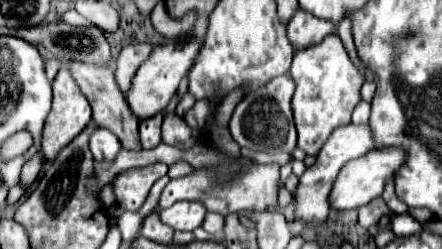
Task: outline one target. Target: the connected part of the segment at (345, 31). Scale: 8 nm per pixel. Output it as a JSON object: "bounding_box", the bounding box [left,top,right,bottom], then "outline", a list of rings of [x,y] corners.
{"bounding_box":[337,18,357,58],"outline":[[[344,18],[339,22],[337,34],[342,40],[350,58],[357,58],[357,51],[352,36],[352,25],[349,18]]]}

